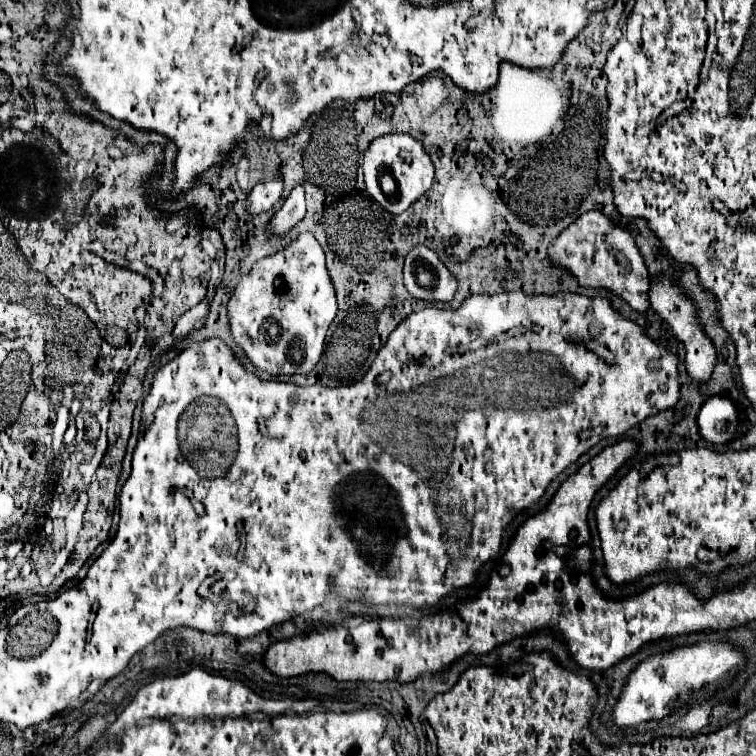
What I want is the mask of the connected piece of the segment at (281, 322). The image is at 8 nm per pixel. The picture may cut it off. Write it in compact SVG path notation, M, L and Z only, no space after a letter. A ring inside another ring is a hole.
M301 233L277 253L257 261L229 301L235 341L255 367L271 375L309 373L321 359L325 335L335 313L337 301L325 267L325 253L311 233Z

